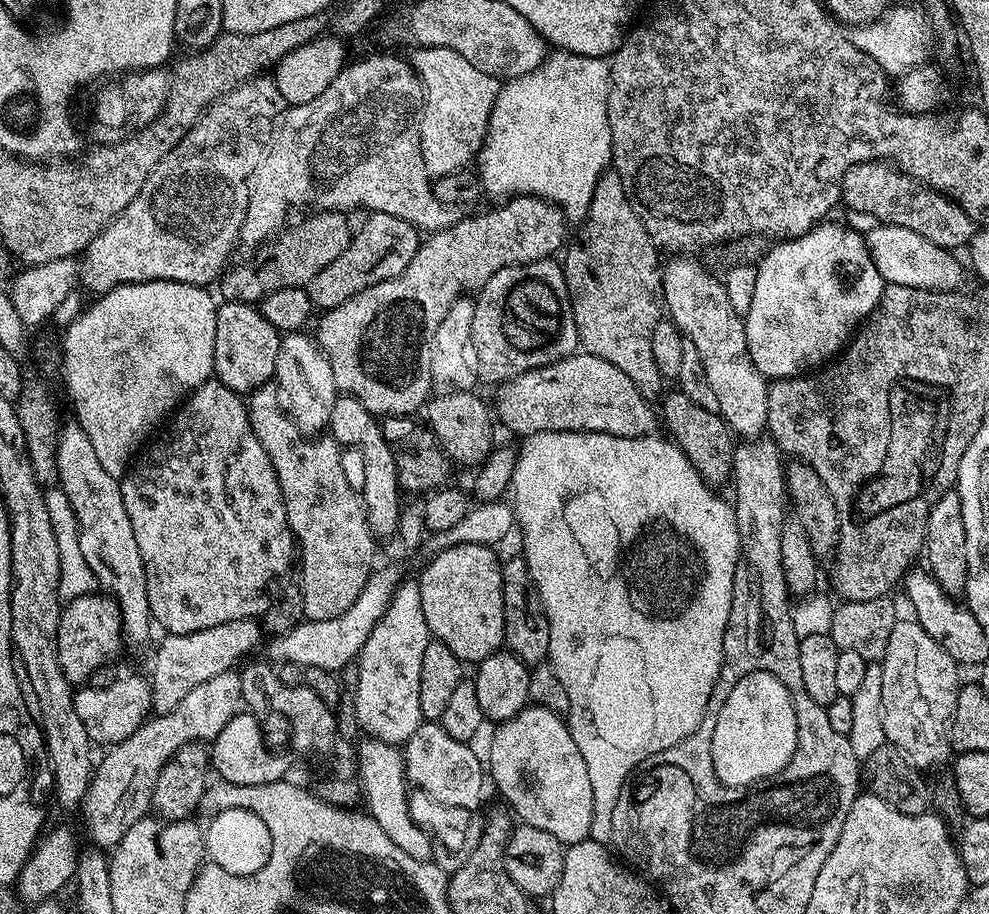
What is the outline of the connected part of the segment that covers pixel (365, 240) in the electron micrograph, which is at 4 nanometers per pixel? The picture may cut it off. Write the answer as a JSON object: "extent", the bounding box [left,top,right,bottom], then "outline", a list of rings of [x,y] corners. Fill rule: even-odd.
{"extent":[306,212,422,309],"outline":[[[373,212],[369,220],[353,235],[346,250],[336,256],[306,285],[308,296],[317,309],[336,308],[342,302],[354,298],[362,290],[374,286],[383,280],[394,278],[410,266],[410,258],[419,250],[422,243],[421,233],[410,222],[402,218],[394,218],[394,214]]]}

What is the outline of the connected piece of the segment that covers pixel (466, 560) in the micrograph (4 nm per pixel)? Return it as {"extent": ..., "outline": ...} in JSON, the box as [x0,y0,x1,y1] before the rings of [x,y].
{"extent":[418,544,504,662],"outline":[[[463,544],[445,548],[431,558],[432,561],[418,576],[420,586],[422,613],[425,614],[426,626],[439,643],[445,644],[462,662],[479,662],[490,654],[501,651],[504,644],[504,603],[502,602],[501,565],[496,564],[496,556],[487,544]]]}

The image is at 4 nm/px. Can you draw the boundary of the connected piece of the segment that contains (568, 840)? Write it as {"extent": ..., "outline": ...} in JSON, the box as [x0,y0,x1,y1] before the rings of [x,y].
{"extent":[486,706,594,846],"outline":[[[529,706],[497,728],[488,760],[486,756],[486,768],[515,819],[554,834],[565,846],[589,839],[594,822],[594,790],[590,790],[586,758],[574,743],[565,717]]]}

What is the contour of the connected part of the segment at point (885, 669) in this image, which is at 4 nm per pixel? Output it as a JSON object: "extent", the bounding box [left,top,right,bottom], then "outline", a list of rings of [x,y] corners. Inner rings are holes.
{"extent":[882,618,962,770],"outline":[[[915,618],[897,619],[894,630],[890,630],[890,642],[886,642],[886,654],[882,661],[882,726],[884,738],[915,766],[929,770],[935,764],[947,761],[953,755],[952,719],[962,687],[961,665],[956,663]]]}

